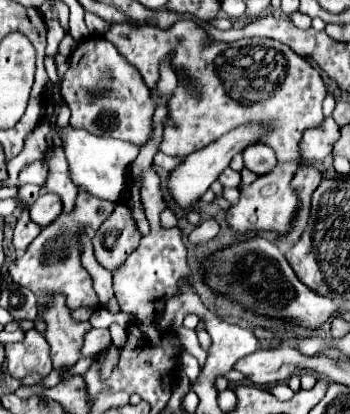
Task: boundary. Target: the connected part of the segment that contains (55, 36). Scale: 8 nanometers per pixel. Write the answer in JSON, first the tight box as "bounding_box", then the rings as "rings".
{"bounding_box":[47,17,65,55],"rings":[[[53,17],[47,21],[47,55],[55,55],[57,53],[57,47],[61,43],[61,39],[65,37],[65,31],[61,29],[59,25],[59,19]]]}

